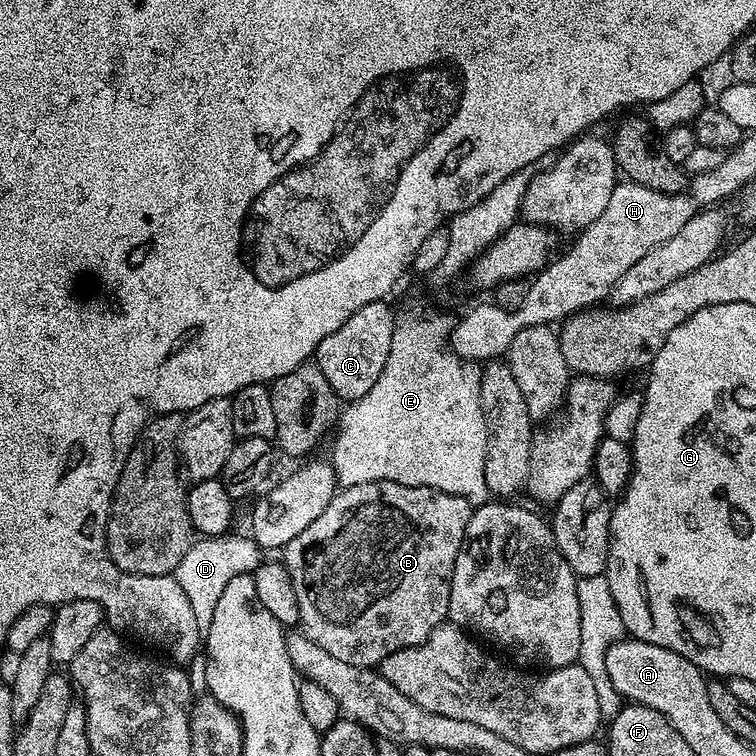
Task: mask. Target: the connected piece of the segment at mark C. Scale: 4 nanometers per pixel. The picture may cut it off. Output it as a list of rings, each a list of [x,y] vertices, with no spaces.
[[[381,298],[371,300],[366,306],[356,308],[354,314],[334,330],[334,334],[326,334],[316,348],[314,362],[318,370],[330,382],[330,390],[341,402],[351,402],[362,398],[378,382],[378,374],[382,374],[382,366],[386,366],[386,358],[390,358],[390,342],[394,334],[397,313]]]

